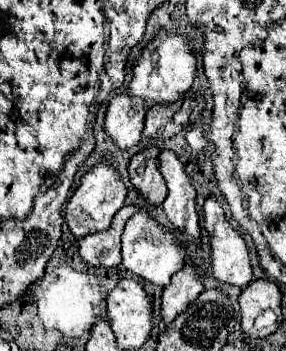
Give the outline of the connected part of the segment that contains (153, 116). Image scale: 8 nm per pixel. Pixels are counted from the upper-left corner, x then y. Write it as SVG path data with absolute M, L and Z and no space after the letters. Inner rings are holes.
M179 98L177 102L159 102L153 104L147 110L147 118L145 118L145 130L143 136L145 138L157 138L157 140L167 140L173 134L177 134L183 126L173 122L175 112L179 112L183 106L183 98Z

